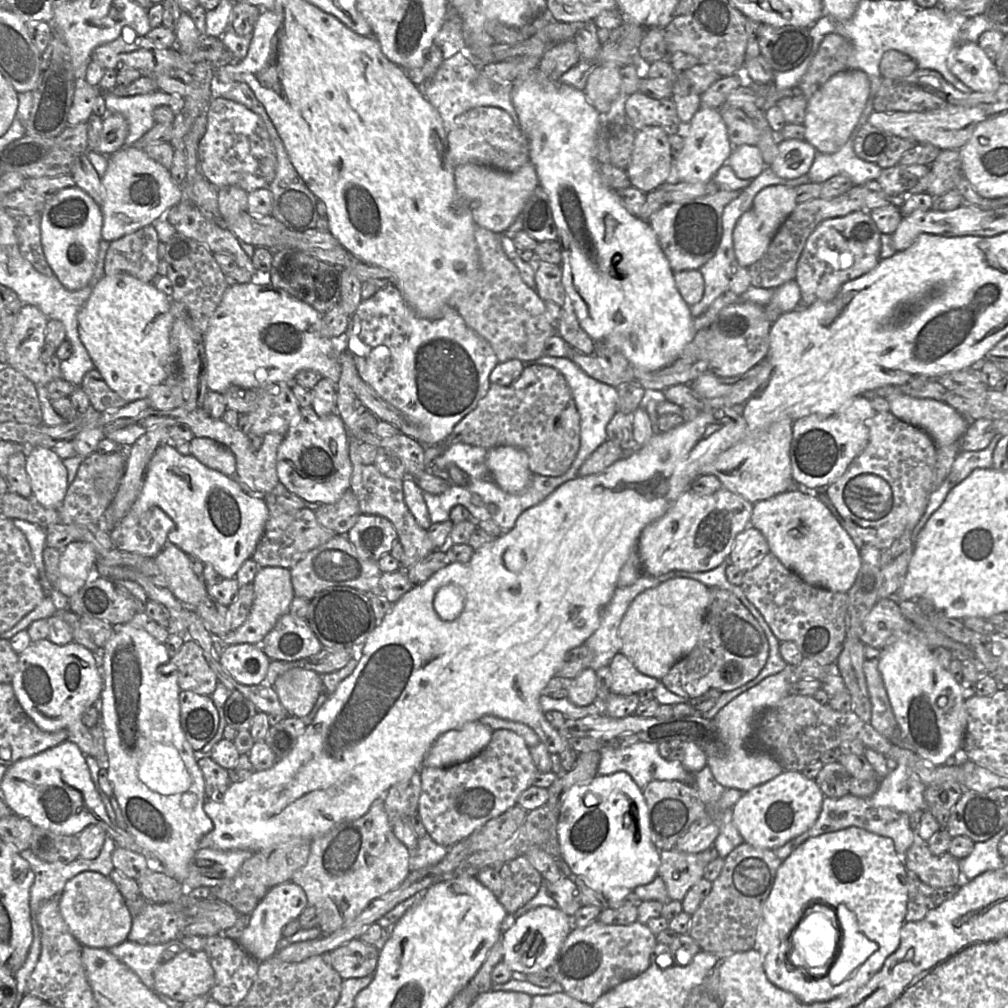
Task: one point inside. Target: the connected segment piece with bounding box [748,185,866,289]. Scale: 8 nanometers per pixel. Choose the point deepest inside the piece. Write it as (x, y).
(778, 265)

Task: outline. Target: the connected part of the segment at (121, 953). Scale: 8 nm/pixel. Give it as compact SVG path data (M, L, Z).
M179 939L163 944L140 944L126 940L107 949L128 966L148 989L156 992L153 973L162 962L162 953L167 949L175 949L176 952L180 952L185 948Z

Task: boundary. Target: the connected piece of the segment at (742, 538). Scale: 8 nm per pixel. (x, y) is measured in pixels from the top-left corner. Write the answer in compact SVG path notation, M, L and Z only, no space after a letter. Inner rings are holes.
M748 526L736 536L728 558L730 564L747 572L759 565L768 553L770 549L764 535L758 529Z

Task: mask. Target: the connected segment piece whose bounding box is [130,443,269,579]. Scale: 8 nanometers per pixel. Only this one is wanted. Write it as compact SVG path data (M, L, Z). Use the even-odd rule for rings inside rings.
M169 443L159 446L153 454L141 491L130 510L141 513L152 506L159 507L174 522L175 526L168 533L167 541L187 555L195 556L203 564L211 564L224 579L234 578L243 562L251 558L269 517L269 510L263 498L244 493L232 476L206 467L191 454L180 454Z

